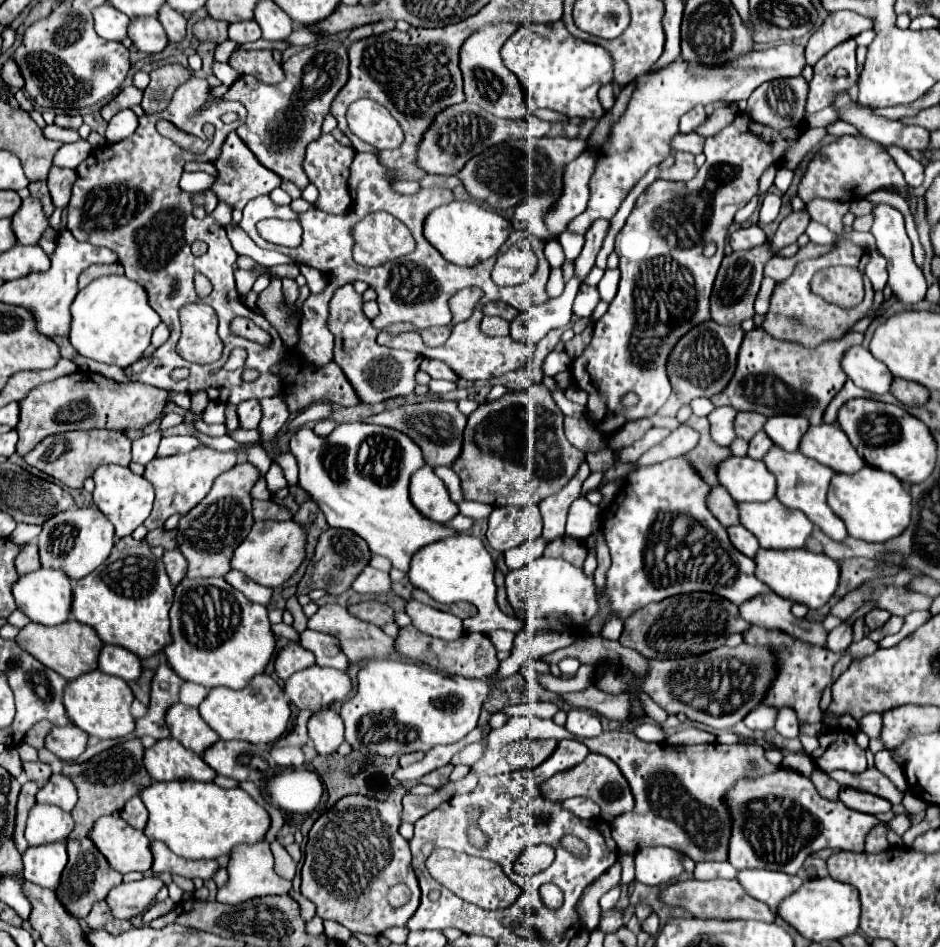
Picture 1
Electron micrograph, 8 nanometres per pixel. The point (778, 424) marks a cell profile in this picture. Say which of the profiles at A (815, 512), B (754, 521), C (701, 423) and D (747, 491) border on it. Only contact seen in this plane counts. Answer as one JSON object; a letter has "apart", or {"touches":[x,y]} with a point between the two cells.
{"A":{"touches":[785,450]},"B":"apart","C":"apart","D":"apart"}

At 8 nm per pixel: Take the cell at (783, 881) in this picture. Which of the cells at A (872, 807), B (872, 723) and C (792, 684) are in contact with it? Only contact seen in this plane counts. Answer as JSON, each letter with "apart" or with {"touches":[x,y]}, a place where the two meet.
{"A":"apart","B":"apart","C":"apart"}

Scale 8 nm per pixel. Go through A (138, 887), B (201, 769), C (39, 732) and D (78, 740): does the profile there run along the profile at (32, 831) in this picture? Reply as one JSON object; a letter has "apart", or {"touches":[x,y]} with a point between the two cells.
{"A":"apart","B":"apart","C":"apart","D":"apart"}

